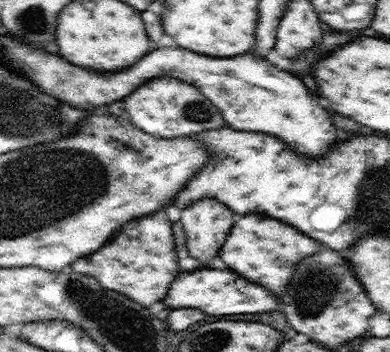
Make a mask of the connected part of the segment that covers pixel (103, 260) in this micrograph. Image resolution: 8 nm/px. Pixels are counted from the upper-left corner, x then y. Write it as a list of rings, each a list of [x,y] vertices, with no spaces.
[[[164,209],[156,210],[151,216],[131,220],[119,228],[117,238],[111,238],[97,252],[74,260],[69,270],[95,277],[106,290],[115,290],[143,306],[163,303],[171,282],[181,272],[172,222]]]

